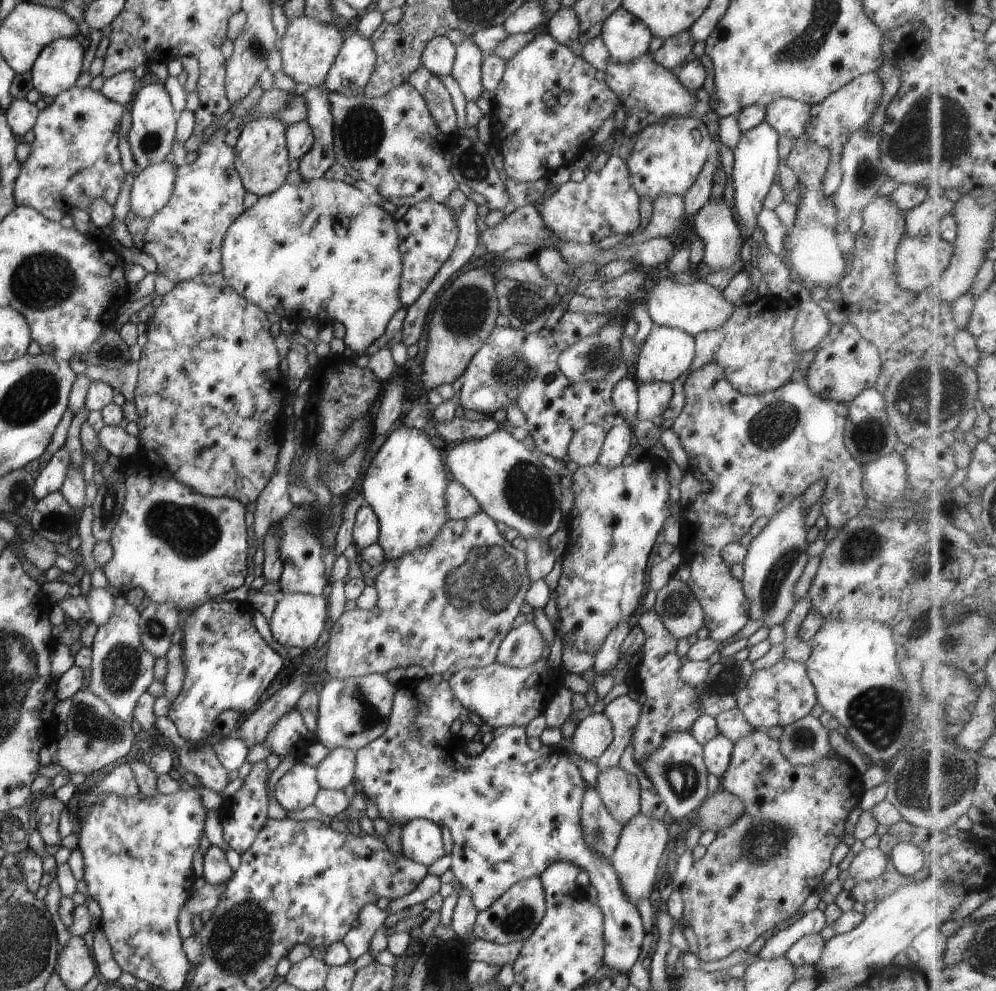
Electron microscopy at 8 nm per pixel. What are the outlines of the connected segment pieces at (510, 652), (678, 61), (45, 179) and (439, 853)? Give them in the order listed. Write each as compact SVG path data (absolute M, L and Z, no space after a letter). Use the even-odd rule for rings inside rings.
M534 622L514 628L499 645L496 662L510 667L526 667L542 658L544 638Z
M689 30L674 34L674 36L663 40L660 49L654 53L654 60L662 68L675 72L677 67L680 67L688 55L693 52L695 43L690 37Z
M74 86L54 97L54 102L39 112L31 129L36 138L31 144L30 156L21 164L21 174L16 182L17 205L37 209L40 213L42 210L55 209L64 215L74 208L87 212L94 200L106 200L114 207L127 175L122 168L119 150L120 121L124 111L124 106L89 87Z
M413 819L400 832L402 855L426 867L445 856L441 827L427 819Z

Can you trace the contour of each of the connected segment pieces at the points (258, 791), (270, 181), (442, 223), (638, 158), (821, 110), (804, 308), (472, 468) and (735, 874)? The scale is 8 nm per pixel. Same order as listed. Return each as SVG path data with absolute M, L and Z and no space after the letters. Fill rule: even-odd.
M265 761L252 764L252 770L245 778L240 790L236 790L224 807L220 810L222 827L224 828L224 840L228 846L239 855L253 845L258 830L266 823L268 817L269 798L266 790L270 771L266 767Z
M270 116L249 119L242 125L242 133L233 147L236 154L234 164L246 190L258 197L270 195L281 188L290 173L286 130L287 126L282 121Z
M424 200L408 208L408 212L397 221L403 269L399 293L401 307L408 309L418 300L436 272L452 255L460 235L457 216L445 203Z
M670 117L647 125L638 132L627 170L634 191L653 202L660 194L682 195L698 180L715 141L703 121L690 117Z
M867 73L854 78L849 84L830 94L819 104L812 105L810 123L806 133L810 139L822 147L828 148L831 153L829 167L822 186L822 193L829 198L831 203L834 203L833 196L843 180L840 160L842 159L844 146L850 136L855 134L860 128L863 128L863 125L866 125L868 120L874 115L883 91L881 79L875 73Z
M794 296L792 303L796 303L799 309L799 314L793 327L797 351L808 352L818 347L818 344L832 329L833 324L818 303L811 300L800 302L796 296Z
M508 430L456 444L446 454L446 468L478 502L479 508L496 522L515 528L522 539L551 537L566 517L561 499L561 480L554 471L540 464L538 456L516 440Z
M758 729L751 734L734 743L733 752L728 769L723 773L720 789L734 794L739 800L742 800L745 810L744 813L727 828L722 828L716 836L716 839L708 846L708 850L698 862L694 862L693 868L688 874L686 882L681 885L679 892L683 899L683 918L688 922L690 928L696 935L700 952L698 958L703 961L714 961L726 958L737 949L746 951L760 936L767 931L775 928L775 925L784 922L793 914L798 913L802 904L808 899L808 896L817 888L822 881L824 873L829 869L832 862L832 856L836 846L841 843L841 836L845 830L845 824L850 812L859 806L863 796L863 776L855 769L855 766L844 757L838 758L836 754L818 760L813 764L803 766L791 766L784 756L780 753L779 740L773 740L767 735L767 730Z

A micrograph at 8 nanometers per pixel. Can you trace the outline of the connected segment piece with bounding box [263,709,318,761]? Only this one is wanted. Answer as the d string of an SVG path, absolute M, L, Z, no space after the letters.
M291 709L268 731L263 744L281 759L294 756L296 760L301 761L307 754L308 748L317 741L316 734L306 727L300 710Z

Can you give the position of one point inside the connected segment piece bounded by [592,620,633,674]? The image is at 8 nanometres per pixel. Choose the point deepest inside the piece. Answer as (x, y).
(608, 656)

